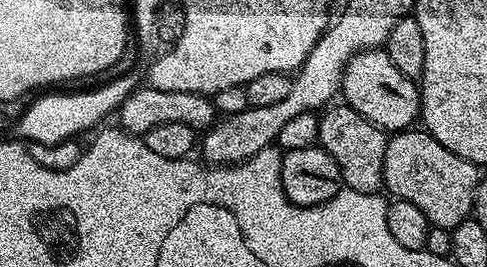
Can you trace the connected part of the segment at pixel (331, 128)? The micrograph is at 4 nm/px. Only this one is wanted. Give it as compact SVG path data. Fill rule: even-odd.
M335 103L322 110L319 117L318 144L323 146L343 176L346 188L358 193L379 193L384 188L383 168L388 134L364 119L352 105Z

